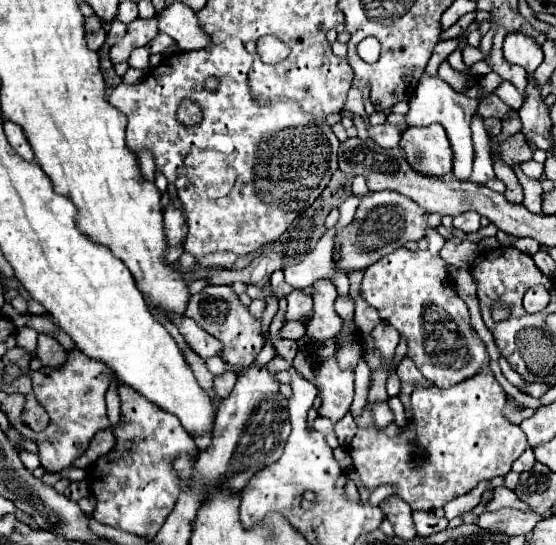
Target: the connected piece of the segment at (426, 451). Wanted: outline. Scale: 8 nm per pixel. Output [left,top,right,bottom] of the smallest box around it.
[348,366,526,510]

